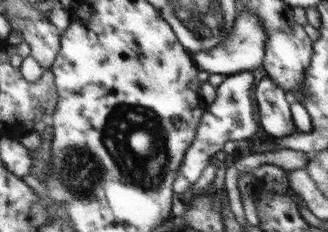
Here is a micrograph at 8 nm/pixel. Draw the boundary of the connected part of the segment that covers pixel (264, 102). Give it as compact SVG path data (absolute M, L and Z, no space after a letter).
M263 77L255 88L261 126L269 136L281 138L289 136L298 128L290 111L287 93L271 78Z

